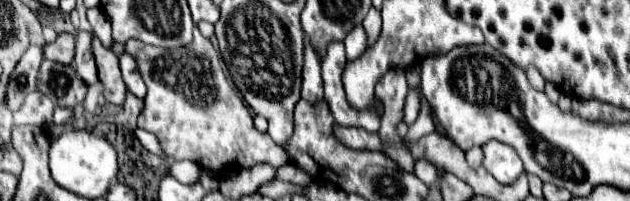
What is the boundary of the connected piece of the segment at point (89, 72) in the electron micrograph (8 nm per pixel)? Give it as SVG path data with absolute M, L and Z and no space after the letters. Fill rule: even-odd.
M85 31L79 33L75 59L73 59L75 73L85 81L85 85L97 83L97 67L93 61L93 51L89 49L89 37L93 37L93 33L85 33Z

